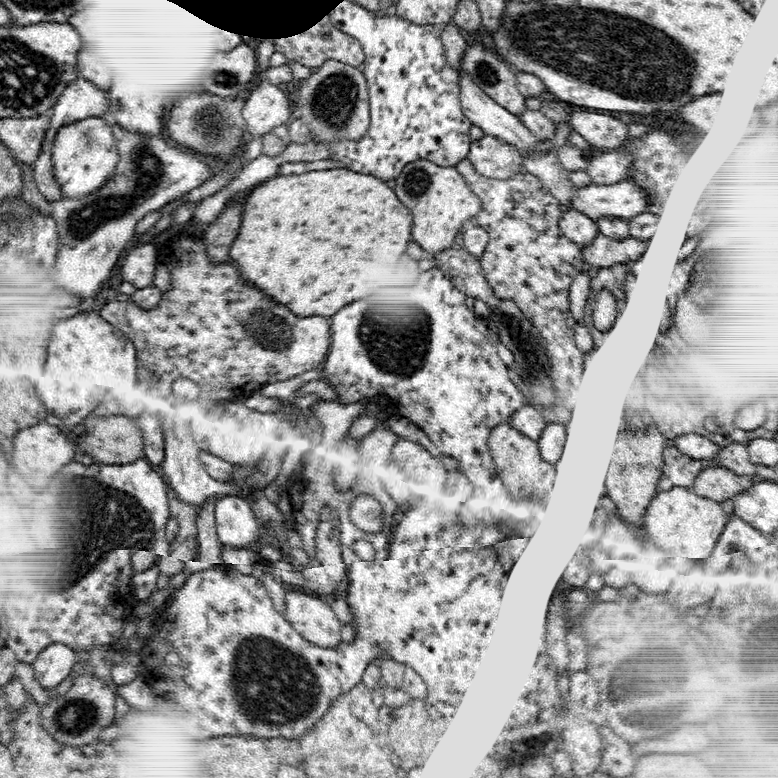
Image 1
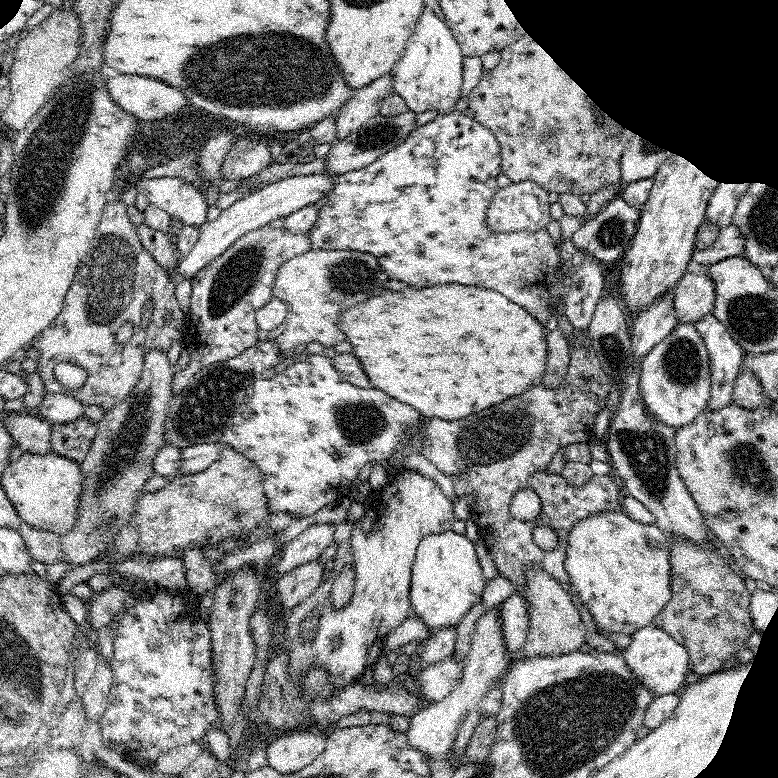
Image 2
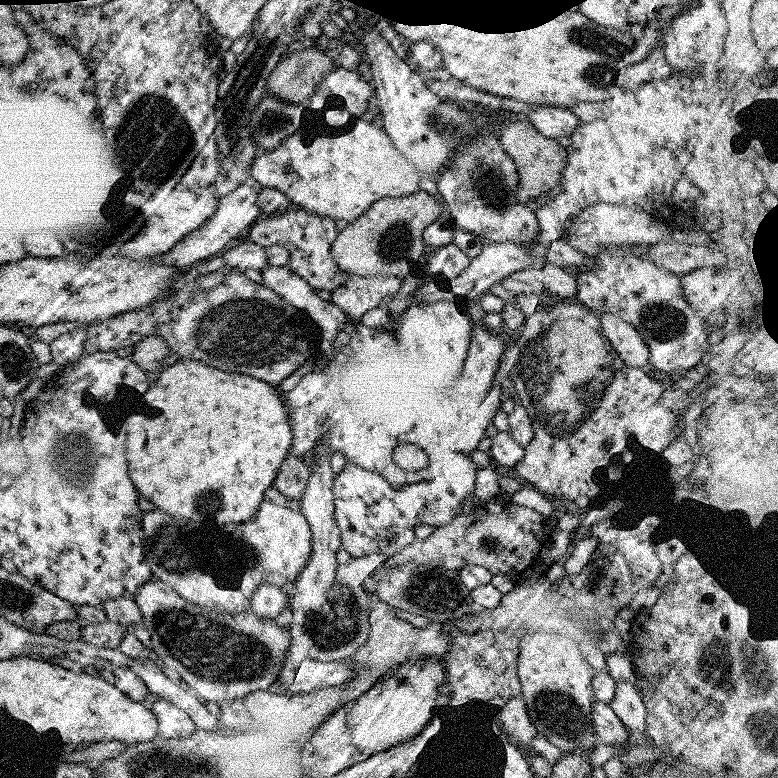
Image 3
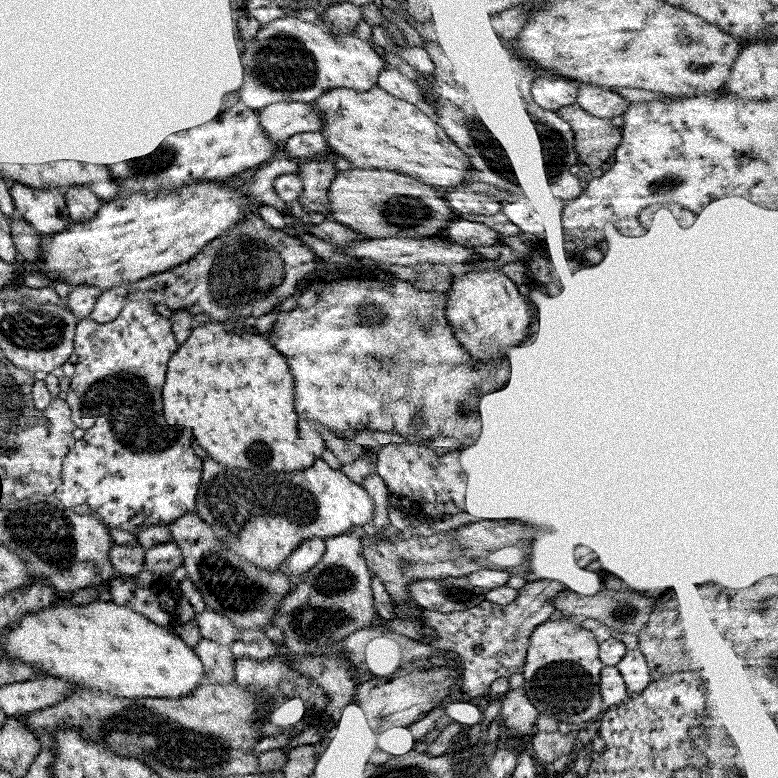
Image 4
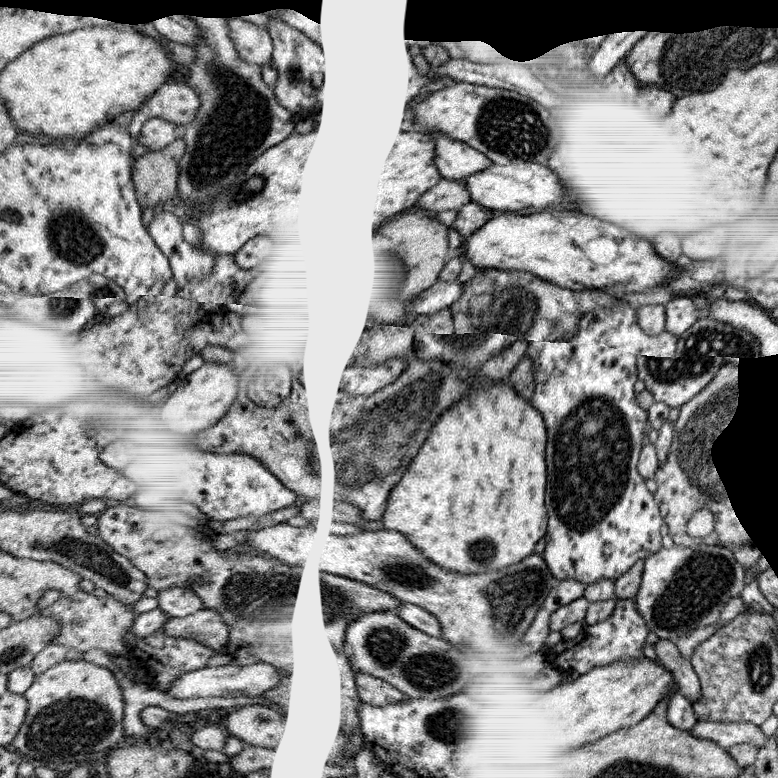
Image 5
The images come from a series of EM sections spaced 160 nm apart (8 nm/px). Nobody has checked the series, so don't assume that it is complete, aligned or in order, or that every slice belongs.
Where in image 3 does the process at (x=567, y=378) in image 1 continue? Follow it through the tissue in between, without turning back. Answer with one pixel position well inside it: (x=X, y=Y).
(x=212, y=657)

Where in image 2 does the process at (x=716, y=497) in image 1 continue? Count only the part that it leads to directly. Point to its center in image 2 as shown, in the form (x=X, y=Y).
(x=30, y=432)

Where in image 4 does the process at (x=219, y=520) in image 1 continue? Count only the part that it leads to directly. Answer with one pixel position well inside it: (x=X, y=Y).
(x=467, y=233)

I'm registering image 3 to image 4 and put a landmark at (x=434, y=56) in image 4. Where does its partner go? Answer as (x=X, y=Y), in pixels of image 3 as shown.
(x=410, y=67)

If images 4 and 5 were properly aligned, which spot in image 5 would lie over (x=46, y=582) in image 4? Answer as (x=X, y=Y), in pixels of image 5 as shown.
(x=683, y=629)

